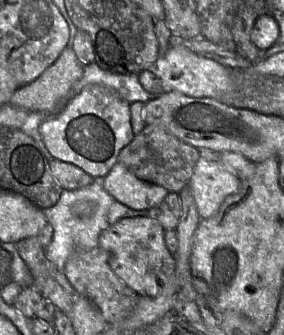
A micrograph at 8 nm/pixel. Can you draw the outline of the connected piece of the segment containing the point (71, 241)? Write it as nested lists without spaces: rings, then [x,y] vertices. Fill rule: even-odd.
[[[96,177],[90,185],[84,188],[64,189],[59,201],[54,206],[42,209],[48,222],[53,227],[53,238],[45,248],[45,255],[58,271],[63,272],[65,264],[73,252],[87,251],[98,247],[100,235],[110,226],[108,211],[115,199],[104,188],[103,181],[103,177]],[[79,200],[88,200],[94,204],[94,214],[92,216],[79,218],[72,215],[71,205]]]

